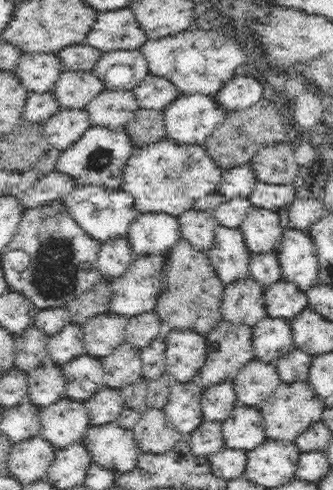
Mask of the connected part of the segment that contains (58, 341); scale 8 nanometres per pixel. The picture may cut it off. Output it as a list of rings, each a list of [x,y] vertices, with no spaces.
[[[74,323],[67,324],[55,335],[48,336],[47,352],[58,365],[72,362],[75,358],[87,354],[83,341],[83,327]]]

